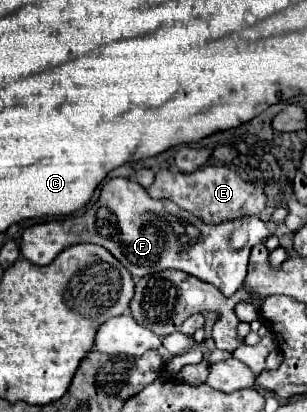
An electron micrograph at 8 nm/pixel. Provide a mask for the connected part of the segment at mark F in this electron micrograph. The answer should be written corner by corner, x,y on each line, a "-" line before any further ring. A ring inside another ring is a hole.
112,178
104,182
98,202
84,214
26,228
20,240
20,252
32,264
46,266
64,248
78,242
92,242
112,252
114,258
122,262
128,272
132,272
132,276
142,278
158,270
174,268
200,280
208,280
222,294
234,294
244,284
252,246
266,242
274,234
276,228
268,226
258,216
208,226
194,214
182,212
182,208
170,200
150,198
138,182
128,178

